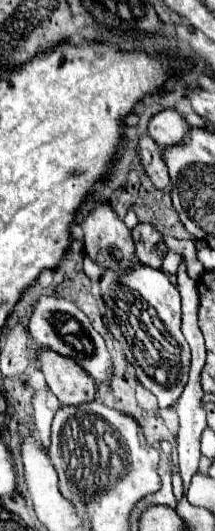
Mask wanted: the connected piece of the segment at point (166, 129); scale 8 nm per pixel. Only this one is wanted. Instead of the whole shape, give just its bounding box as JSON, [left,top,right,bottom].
[148,110,188,148]

